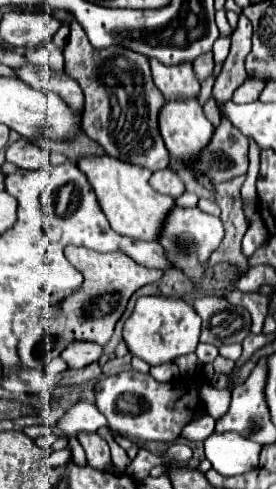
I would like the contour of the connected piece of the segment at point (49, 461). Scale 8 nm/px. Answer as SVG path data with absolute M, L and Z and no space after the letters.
M52 450L48 454L48 458L44 460L44 470L52 470L56 466L64 466L70 458L70 452L68 450Z

